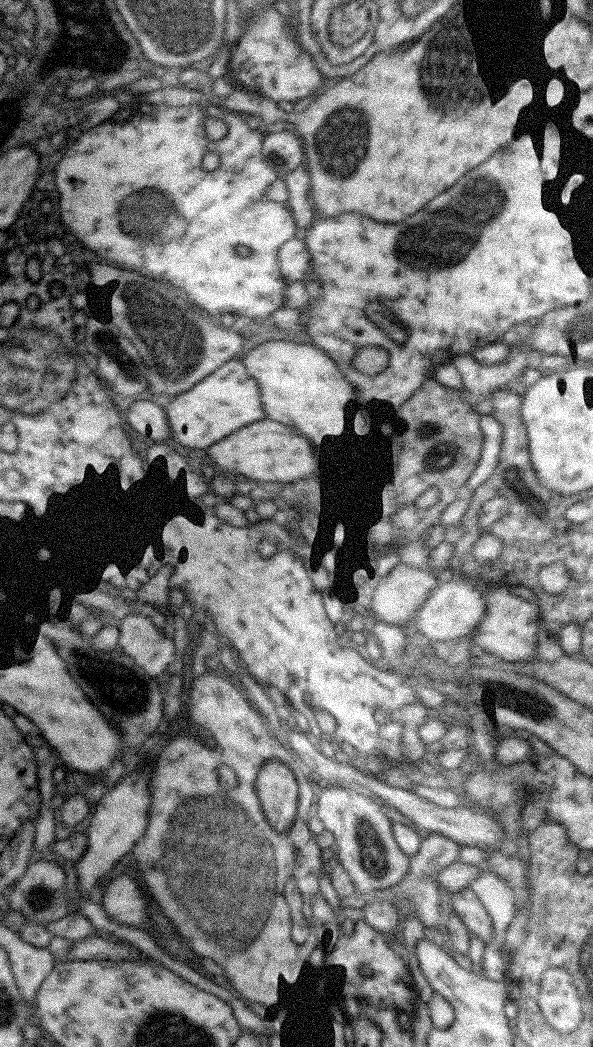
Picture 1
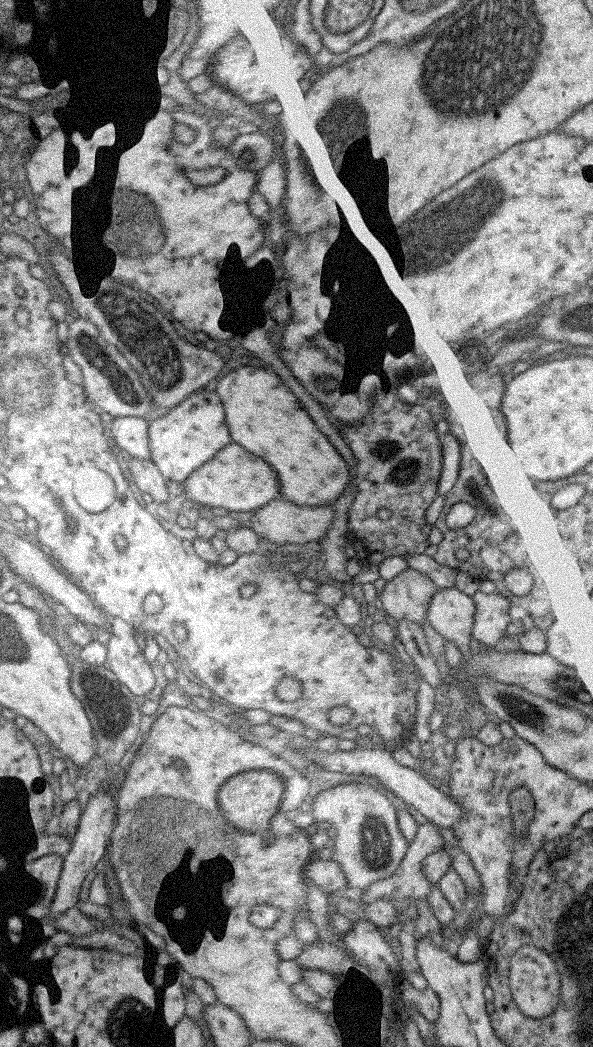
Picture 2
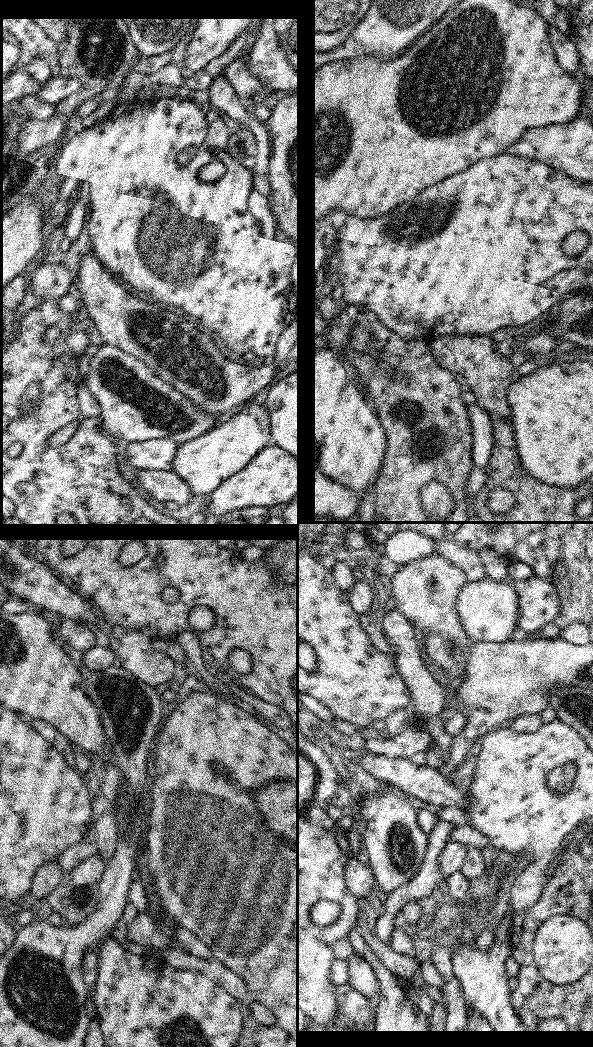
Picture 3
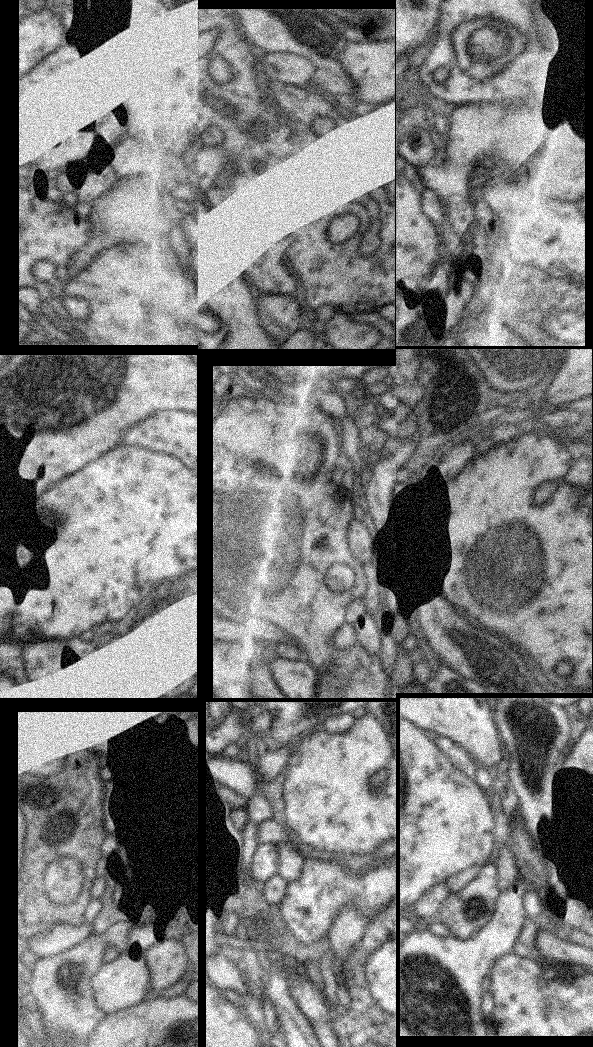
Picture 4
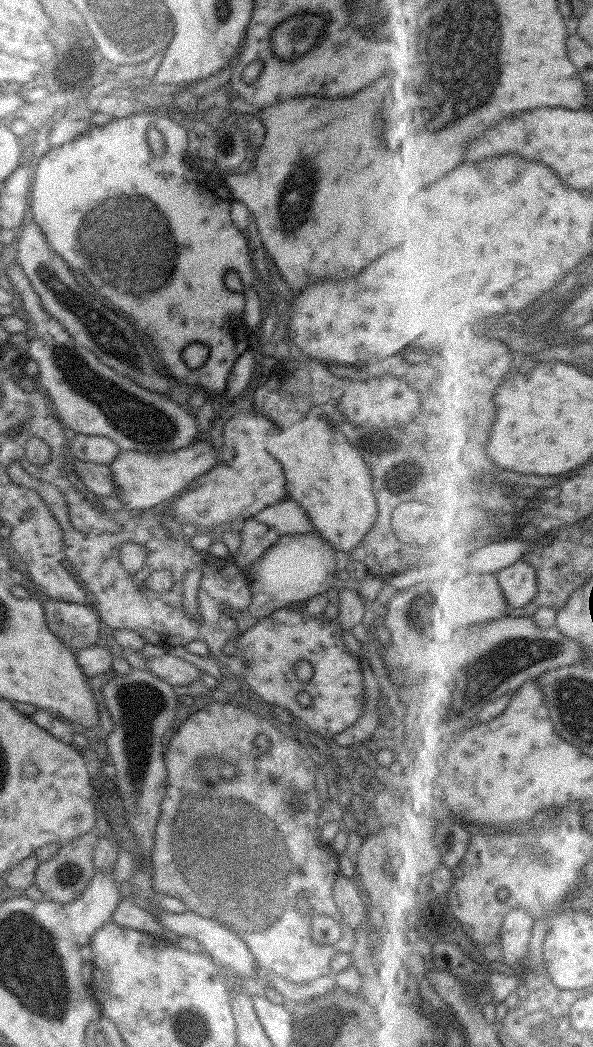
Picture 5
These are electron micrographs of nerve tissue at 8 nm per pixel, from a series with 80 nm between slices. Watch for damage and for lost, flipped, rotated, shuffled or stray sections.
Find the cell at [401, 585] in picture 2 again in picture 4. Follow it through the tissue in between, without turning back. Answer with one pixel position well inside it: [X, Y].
[62, 983]

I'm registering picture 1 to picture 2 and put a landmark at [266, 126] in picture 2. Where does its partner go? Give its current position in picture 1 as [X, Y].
[286, 126]

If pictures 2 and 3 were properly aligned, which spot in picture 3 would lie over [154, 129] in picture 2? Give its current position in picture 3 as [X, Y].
[168, 123]

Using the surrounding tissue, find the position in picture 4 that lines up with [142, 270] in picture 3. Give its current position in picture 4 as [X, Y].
[473, 599]

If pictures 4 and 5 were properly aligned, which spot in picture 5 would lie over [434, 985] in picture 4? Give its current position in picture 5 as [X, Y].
[34, 947]

